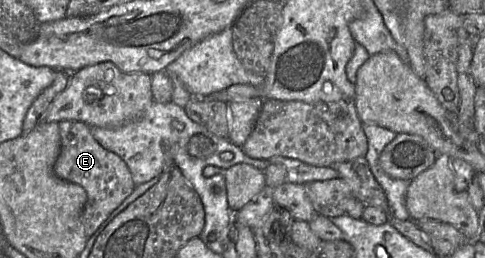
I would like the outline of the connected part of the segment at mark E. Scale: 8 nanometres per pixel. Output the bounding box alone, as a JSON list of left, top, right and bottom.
[54,120,135,239]

